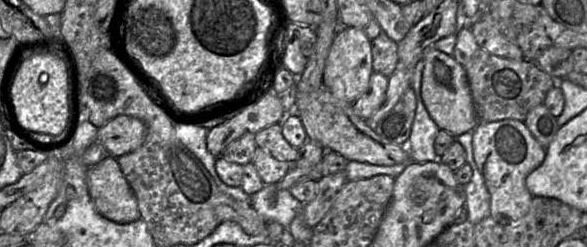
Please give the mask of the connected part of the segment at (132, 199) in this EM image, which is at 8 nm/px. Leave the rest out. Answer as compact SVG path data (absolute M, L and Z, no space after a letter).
M108 156L88 167L87 185L95 209L104 218L118 224L127 224L141 218L137 198L117 158Z

